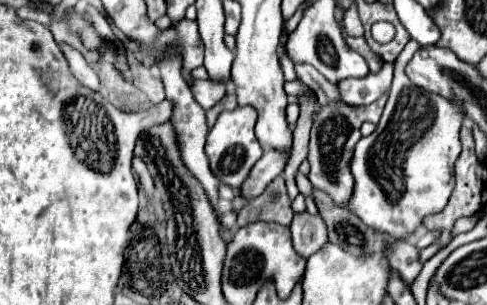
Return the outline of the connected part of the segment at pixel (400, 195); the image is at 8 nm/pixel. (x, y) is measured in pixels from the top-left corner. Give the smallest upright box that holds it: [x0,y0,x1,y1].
[346,41,464,239]

